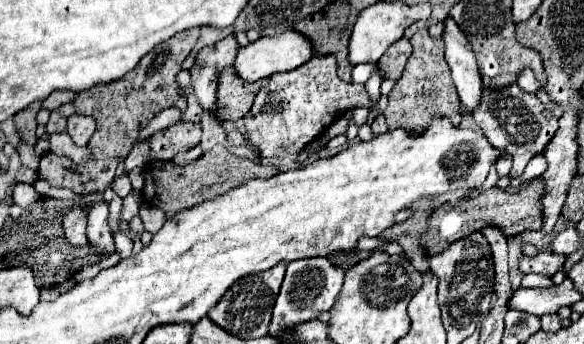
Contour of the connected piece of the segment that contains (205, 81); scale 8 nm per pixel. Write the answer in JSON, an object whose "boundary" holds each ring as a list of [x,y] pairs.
{"boundary":[[[229,34],[221,42],[199,50],[195,64],[189,70],[191,72],[191,90],[193,90],[199,106],[205,112],[209,112],[219,124],[223,124],[223,122],[217,118],[217,78],[227,64],[235,62],[237,50],[239,50],[239,44],[237,44],[235,36]]]}

